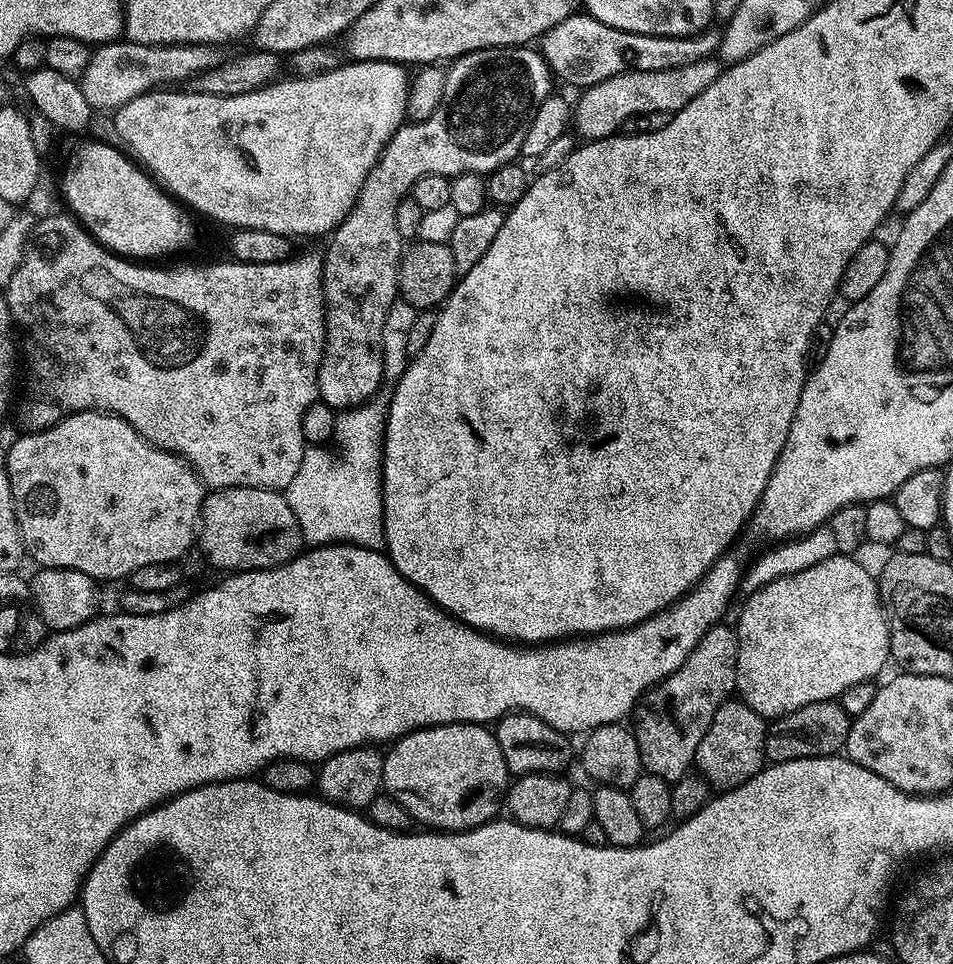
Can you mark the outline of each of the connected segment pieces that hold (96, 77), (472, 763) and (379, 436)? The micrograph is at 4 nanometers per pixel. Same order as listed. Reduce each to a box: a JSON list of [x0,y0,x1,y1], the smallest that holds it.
[[78,42,226,110],[383,724,510,832],[288,398,386,548]]

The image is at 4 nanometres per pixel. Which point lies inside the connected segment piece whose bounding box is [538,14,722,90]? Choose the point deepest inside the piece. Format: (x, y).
(582, 51)

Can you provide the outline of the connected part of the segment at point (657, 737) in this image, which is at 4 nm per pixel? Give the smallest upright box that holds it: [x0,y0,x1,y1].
[634,622,738,782]

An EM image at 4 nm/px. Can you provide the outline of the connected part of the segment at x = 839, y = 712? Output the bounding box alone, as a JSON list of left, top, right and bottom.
[764,700,852,764]

